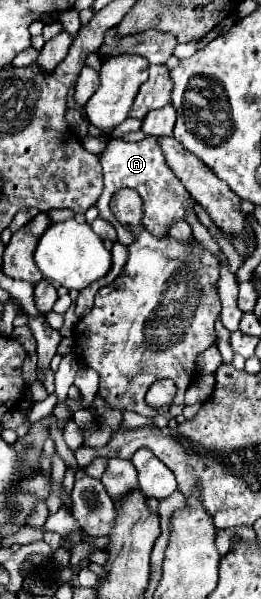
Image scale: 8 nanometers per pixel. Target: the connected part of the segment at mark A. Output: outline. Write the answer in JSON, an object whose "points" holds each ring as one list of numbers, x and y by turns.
{"points":[[145,137,139,143,127,143,121,139,111,139,107,149,101,153,101,165,103,165,103,175,105,175,105,189,103,189,101,199,97,201,99,215,103,219,107,219,109,223,113,223,113,227,117,229,117,239,123,245,131,245,133,235,129,233,127,227,123,227,119,221,115,221,115,215,109,207,111,197,115,195,115,191,119,191,119,187,133,187,139,193,139,197,143,199,141,225,145,225,145,229,157,237,167,235,171,221,173,219,185,219,185,213,189,209,193,209,193,197,189,195,189,191,183,187,183,183,173,175,173,171,165,163,165,157,163,157,163,151,159,147,157,137]]}

